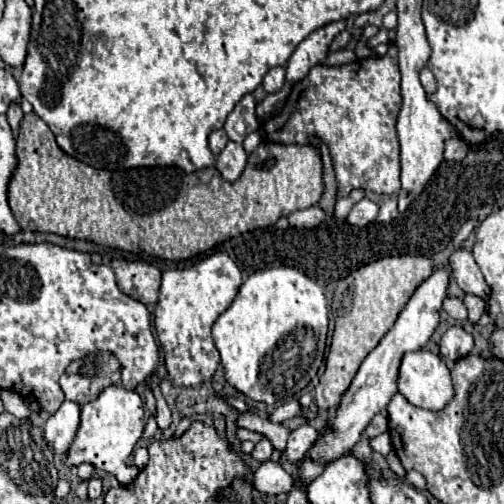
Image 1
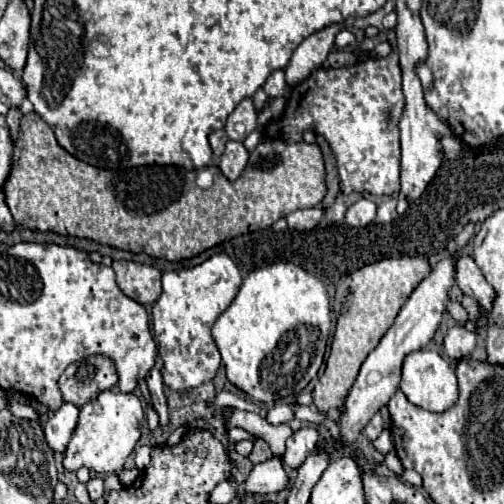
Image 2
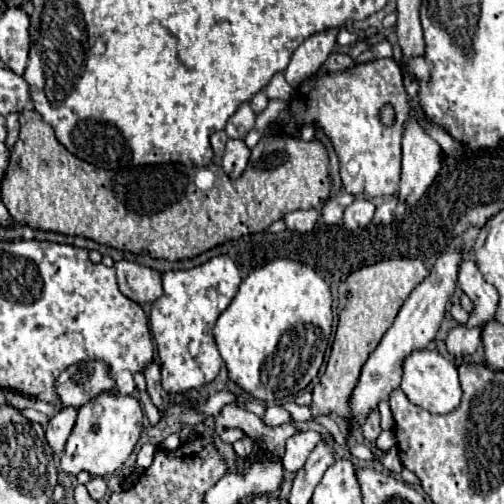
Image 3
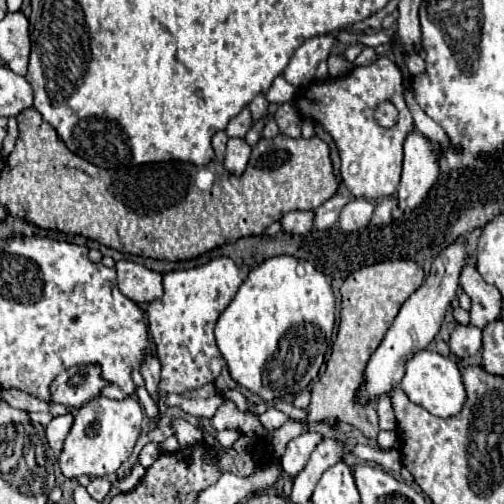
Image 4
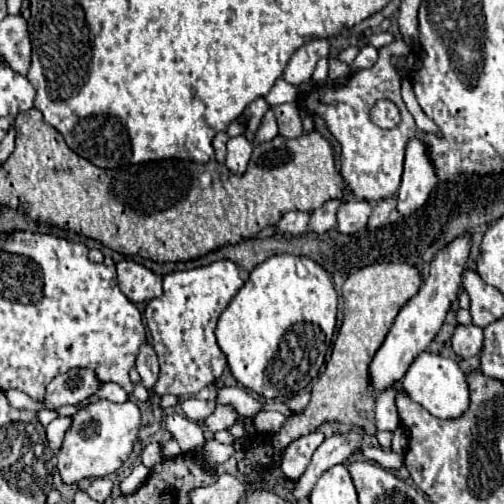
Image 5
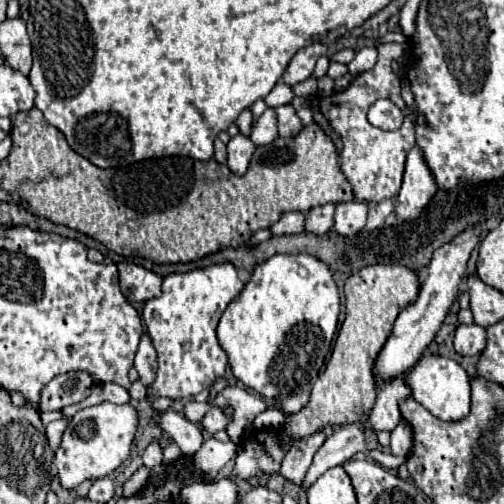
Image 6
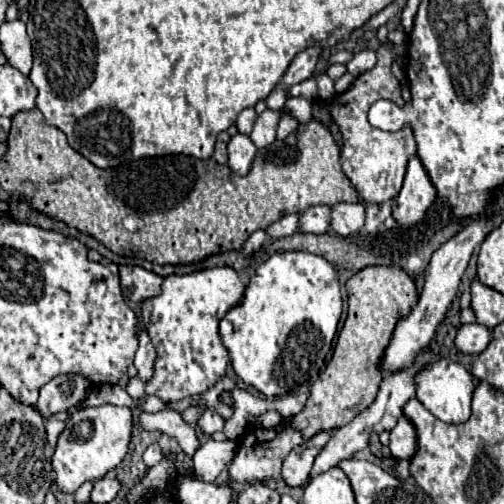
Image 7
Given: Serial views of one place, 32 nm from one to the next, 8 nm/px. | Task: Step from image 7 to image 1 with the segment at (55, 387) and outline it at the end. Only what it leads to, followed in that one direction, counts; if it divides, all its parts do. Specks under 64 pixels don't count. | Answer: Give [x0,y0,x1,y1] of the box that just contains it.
[60,352,120,404]

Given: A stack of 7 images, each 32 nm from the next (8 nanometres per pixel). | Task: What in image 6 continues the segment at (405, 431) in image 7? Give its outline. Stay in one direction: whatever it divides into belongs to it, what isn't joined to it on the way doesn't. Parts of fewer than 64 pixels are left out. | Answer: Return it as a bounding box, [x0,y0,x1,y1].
[390,420,414,458]

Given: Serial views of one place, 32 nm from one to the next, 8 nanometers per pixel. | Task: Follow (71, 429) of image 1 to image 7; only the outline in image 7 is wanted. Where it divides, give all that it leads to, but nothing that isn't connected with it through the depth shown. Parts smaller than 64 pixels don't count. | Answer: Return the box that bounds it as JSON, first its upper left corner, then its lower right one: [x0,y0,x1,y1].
[46,420,64,448]

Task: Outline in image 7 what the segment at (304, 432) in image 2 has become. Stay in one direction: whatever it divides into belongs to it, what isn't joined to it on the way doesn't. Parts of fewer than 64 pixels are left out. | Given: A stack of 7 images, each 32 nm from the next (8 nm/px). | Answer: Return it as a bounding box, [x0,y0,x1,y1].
[282,432,330,488]

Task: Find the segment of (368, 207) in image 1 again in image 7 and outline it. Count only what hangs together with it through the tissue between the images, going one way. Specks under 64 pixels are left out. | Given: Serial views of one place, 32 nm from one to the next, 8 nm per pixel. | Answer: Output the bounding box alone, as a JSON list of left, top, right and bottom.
[330,204,364,236]

